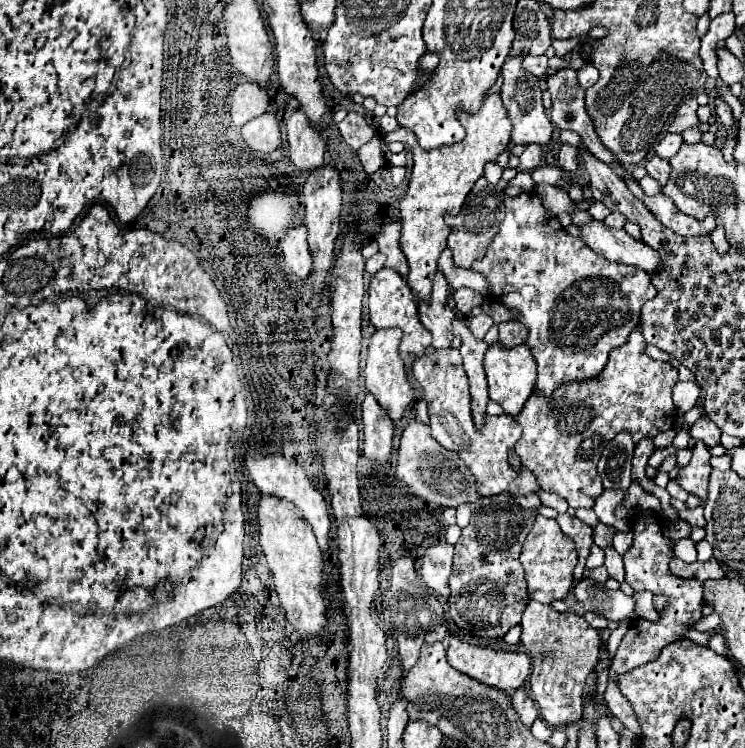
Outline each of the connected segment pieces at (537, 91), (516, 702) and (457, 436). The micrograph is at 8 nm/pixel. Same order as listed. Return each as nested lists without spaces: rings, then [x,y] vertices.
[[[525,54],[519,56],[511,56],[507,58],[507,62],[503,64],[503,86],[501,86],[501,100],[503,106],[507,108],[507,116],[511,120],[511,142],[513,144],[539,144],[539,146],[547,146],[551,142],[551,134],[553,134],[553,126],[551,120],[547,118],[543,104],[541,104],[541,88],[539,88],[539,80],[523,70],[521,62],[523,62]]]
[[[523,688],[523,690],[515,690],[515,694],[511,694],[511,704],[513,704],[513,708],[517,710],[519,720],[523,722],[523,726],[531,728],[531,724],[533,724],[535,718],[539,716],[539,710],[537,710],[535,704],[531,702],[527,690],[525,690],[525,688]]]
[[[429,350],[429,356],[417,358],[413,362],[413,376],[421,384],[425,392],[425,400],[429,404],[429,426],[431,436],[443,444],[447,450],[455,450],[461,454],[465,464],[471,468],[471,472],[477,478],[479,494],[483,496],[495,496],[499,492],[513,492],[513,494],[529,494],[539,488],[535,484],[535,476],[529,470],[517,472],[509,466],[507,452],[515,446],[519,440],[519,424],[513,416],[501,414],[501,416],[487,416],[487,426],[479,432],[475,430],[471,422],[471,394],[467,386],[467,374],[463,370],[463,360],[459,350],[443,350],[443,354],[435,354],[435,350]]]

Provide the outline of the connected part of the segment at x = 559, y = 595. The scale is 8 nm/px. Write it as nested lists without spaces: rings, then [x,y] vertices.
[[[537,516],[535,526],[523,544],[521,564],[525,570],[529,598],[551,606],[557,600],[565,600],[573,588],[573,568],[577,566],[577,550],[575,544],[559,530],[555,520]]]

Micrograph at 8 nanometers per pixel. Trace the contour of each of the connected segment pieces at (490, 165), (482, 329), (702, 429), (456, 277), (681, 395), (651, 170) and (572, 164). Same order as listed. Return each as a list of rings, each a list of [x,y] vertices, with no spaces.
[[[488,162],[485,165],[484,177],[491,183],[496,185],[502,178],[503,170],[500,166],[493,162]]]
[[[479,314],[479,316],[473,316],[471,318],[471,322],[469,322],[469,328],[471,328],[471,332],[475,334],[475,338],[483,338],[485,334],[487,334],[487,330],[493,326],[493,320],[491,320],[491,316],[489,314]]]
[[[699,418],[691,430],[689,430],[691,438],[695,440],[701,440],[705,446],[717,446],[719,444],[719,436],[721,436],[721,430],[717,426],[711,424],[711,418]]]
[[[445,248],[445,252],[441,254],[439,258],[439,266],[437,266],[445,280],[447,280],[447,286],[451,288],[451,294],[447,296],[447,304],[451,310],[455,310],[455,298],[453,298],[453,292],[461,286],[467,286],[467,288],[473,288],[473,290],[481,290],[481,296],[487,300],[489,298],[489,284],[487,280],[483,278],[483,274],[477,274],[473,270],[463,270],[463,268],[457,268],[451,260],[451,250]]]
[[[677,382],[673,388],[673,402],[679,414],[689,412],[695,406],[695,400],[699,398],[701,388],[695,382]]]
[[[651,156],[651,158],[647,160],[647,164],[645,164],[645,170],[647,170],[647,174],[649,174],[651,178],[655,178],[661,186],[663,186],[663,182],[667,182],[667,174],[671,174],[669,162],[663,160],[663,158],[659,158],[659,156]]]
[[[561,144],[561,150],[559,150],[559,154],[557,154],[557,162],[559,162],[561,170],[565,170],[565,172],[575,172],[575,170],[579,168],[577,156],[579,156],[577,148],[573,148],[573,146],[569,146],[569,144]]]

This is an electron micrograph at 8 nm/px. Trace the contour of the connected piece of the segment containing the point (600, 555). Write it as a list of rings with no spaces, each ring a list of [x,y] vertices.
[[[593,544],[585,566],[591,570],[599,566],[602,566],[604,562],[605,562],[604,550],[597,546],[596,544]]]

